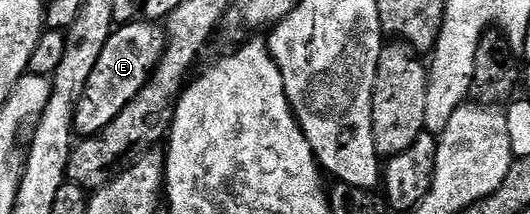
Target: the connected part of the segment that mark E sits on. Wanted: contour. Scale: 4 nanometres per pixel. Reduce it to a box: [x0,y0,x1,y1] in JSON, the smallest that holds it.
[75,18,167,137]

